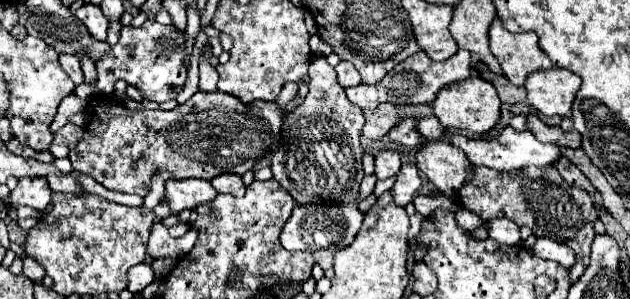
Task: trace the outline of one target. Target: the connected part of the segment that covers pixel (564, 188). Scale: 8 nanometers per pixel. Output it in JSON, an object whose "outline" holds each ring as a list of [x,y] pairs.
{"outline":[[[476,166],[474,178],[456,194],[460,206],[476,212],[482,220],[506,216],[518,226],[532,228],[534,236],[560,240],[576,250],[576,264],[570,268],[570,282],[582,276],[590,264],[590,246],[594,240],[594,220],[598,218],[592,196],[562,180],[556,168],[520,168],[520,172],[496,172]]]}

